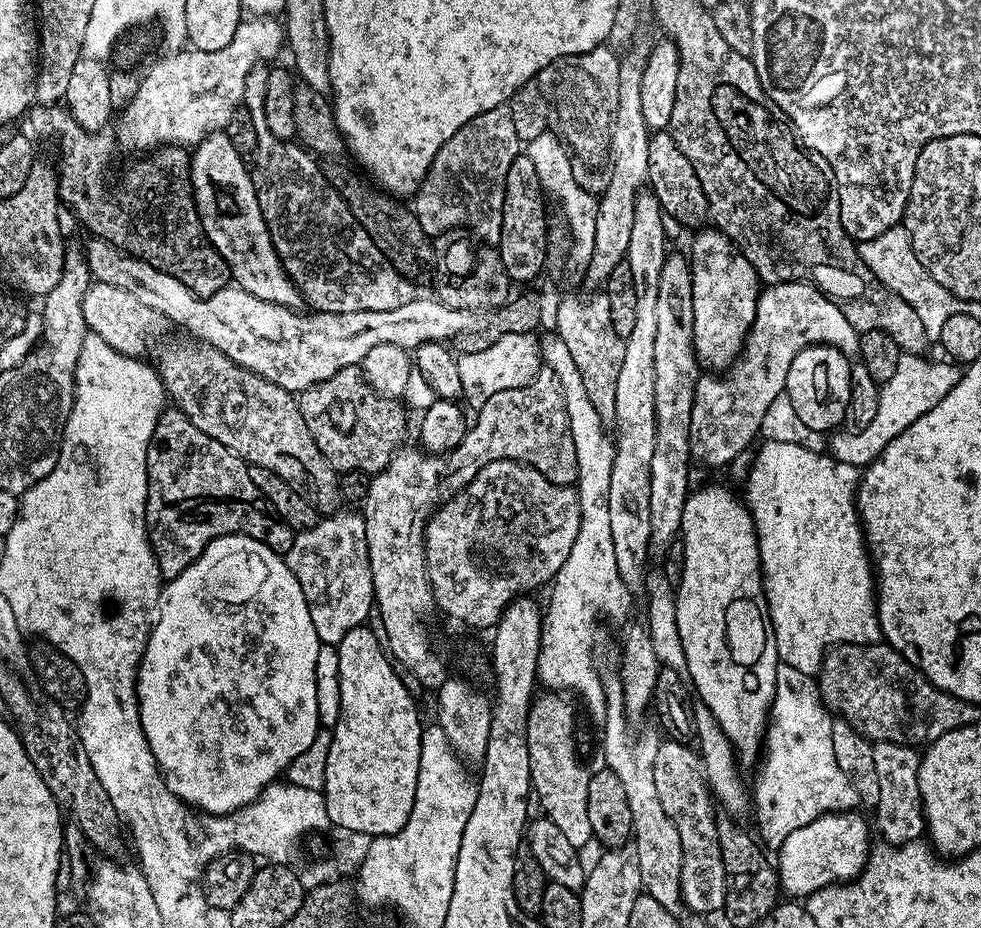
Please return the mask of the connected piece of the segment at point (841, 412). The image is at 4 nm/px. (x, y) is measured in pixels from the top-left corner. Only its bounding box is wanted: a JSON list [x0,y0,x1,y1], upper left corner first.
[784,344,852,434]

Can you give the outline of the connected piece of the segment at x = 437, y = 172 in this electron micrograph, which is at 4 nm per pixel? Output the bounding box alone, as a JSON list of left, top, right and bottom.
[410,104,522,246]

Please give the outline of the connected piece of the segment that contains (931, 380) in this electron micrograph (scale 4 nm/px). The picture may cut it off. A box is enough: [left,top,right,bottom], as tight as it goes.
[830,354,962,470]

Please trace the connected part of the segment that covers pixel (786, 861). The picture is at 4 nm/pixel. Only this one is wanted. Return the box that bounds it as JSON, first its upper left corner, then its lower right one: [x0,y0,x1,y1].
[774,810,870,898]

